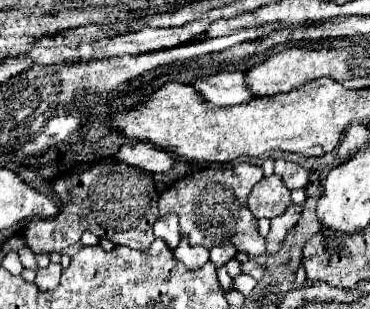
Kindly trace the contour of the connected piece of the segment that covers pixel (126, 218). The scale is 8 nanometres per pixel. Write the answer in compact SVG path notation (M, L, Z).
M109 160L109 162L95 162L91 168L83 170L83 172L73 172L65 178L59 178L53 184L53 190L57 192L59 200L61 200L61 210L57 216L47 218L47 220L31 220L25 228L25 242L27 246L35 252L35 254L49 254L49 252L57 252L61 248L67 248L71 244L75 244L75 240L85 232L93 232L99 238L107 238L109 242L123 244L123 246L131 246L131 248L149 248L151 242L155 240L153 236L153 224L159 220L159 212L157 212L157 192L155 192L155 184L149 172L145 170L135 170L133 166Z

